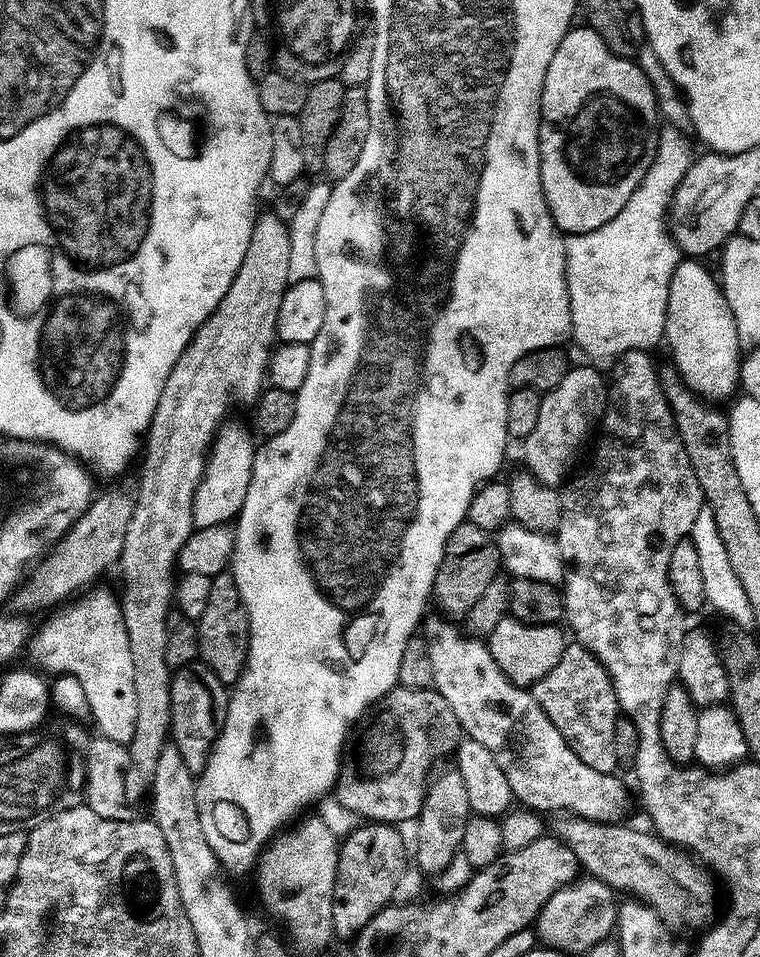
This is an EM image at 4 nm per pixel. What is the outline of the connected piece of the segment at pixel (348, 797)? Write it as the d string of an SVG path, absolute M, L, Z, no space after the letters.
M391 688L377 700L353 727L340 758L340 772L336 775L334 797L348 812L364 816L365 821L403 825L403 820L415 821L423 806L424 793L428 789L432 763L439 756L451 757L462 739L462 729L450 702L442 698L435 688Z

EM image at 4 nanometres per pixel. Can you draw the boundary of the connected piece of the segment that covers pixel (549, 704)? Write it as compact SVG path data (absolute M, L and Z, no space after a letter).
M572 642L564 649L558 664L530 691L538 706L550 718L552 727L566 738L570 750L599 772L615 773L616 769L616 716L618 705L611 693L612 680L602 662L589 648Z

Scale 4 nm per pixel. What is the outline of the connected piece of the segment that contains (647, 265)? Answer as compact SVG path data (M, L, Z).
M676 127L659 129L656 148L652 153L652 164L646 170L638 187L610 222L598 226L598 230L578 232L564 241L564 278L568 281L568 301L572 315L571 339L592 360L615 361L617 356L630 350L652 350L656 343L664 340L666 306L671 276L668 275L668 241L671 240L666 227L666 217L672 202L673 192L684 181L692 166L694 151L688 145L685 133Z

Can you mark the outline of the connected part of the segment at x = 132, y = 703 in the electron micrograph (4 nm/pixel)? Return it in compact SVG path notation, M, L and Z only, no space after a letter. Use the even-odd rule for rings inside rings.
M92 592L78 599L65 603L61 612L31 637L30 653L44 664L45 673L78 678L82 690L86 690L86 702L90 702L91 719L100 727L99 735L129 744L138 722L138 694L134 694L134 661L130 658L120 601L108 592Z

